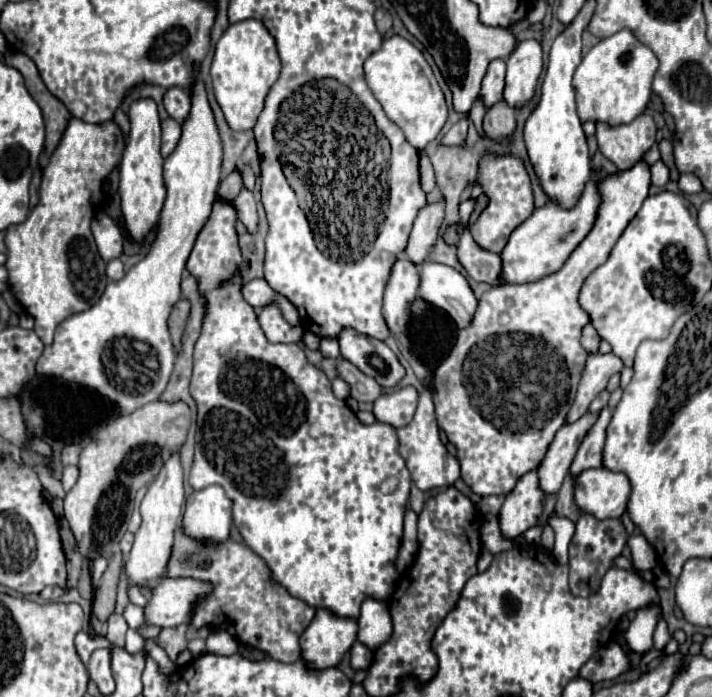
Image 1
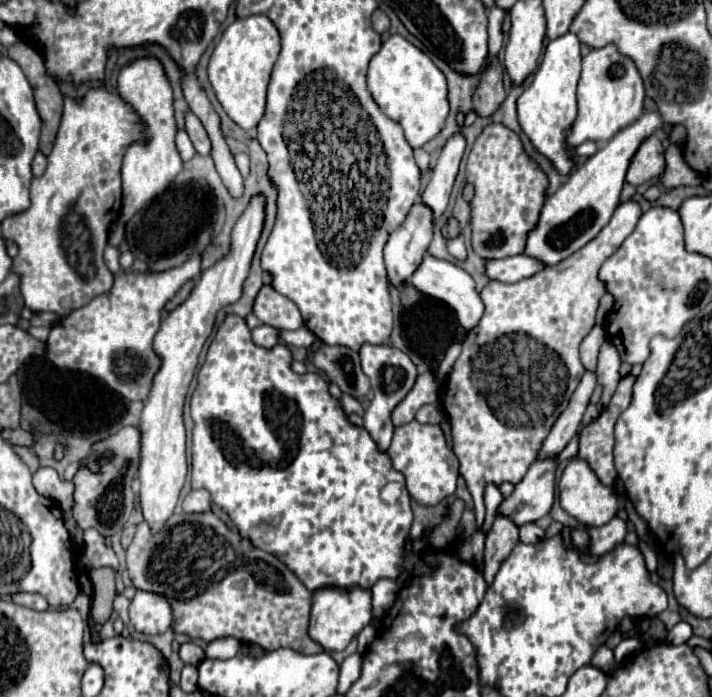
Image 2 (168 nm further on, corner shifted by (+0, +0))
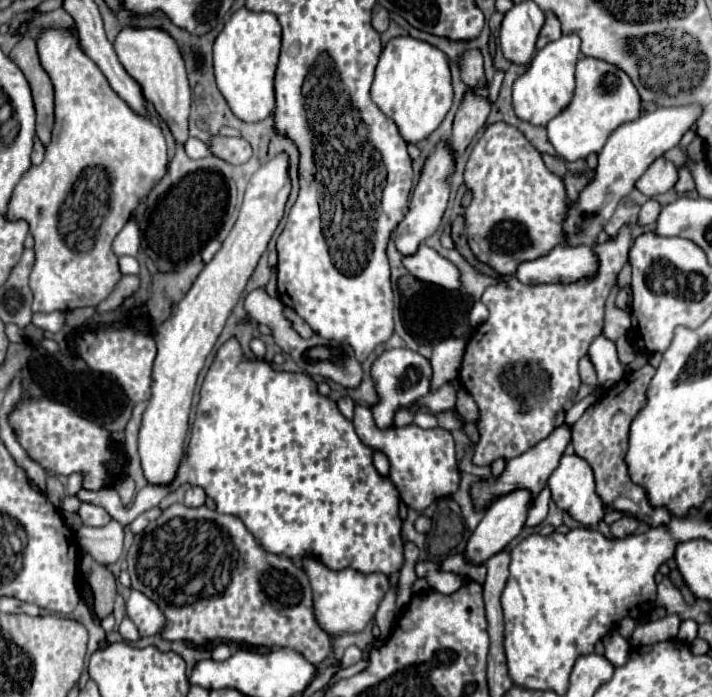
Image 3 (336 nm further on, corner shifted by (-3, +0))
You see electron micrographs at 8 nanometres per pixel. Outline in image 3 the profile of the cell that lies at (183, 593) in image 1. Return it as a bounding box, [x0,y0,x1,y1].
[126,590,164,636]

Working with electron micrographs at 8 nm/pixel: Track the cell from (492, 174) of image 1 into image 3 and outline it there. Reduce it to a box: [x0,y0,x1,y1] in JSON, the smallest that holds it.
[464,122,570,274]

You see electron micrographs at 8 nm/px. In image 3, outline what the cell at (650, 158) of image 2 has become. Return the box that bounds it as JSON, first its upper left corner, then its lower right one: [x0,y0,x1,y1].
[636,158,678,198]

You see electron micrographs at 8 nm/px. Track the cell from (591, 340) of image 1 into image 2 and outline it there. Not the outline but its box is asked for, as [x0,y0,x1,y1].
[581,326,605,370]

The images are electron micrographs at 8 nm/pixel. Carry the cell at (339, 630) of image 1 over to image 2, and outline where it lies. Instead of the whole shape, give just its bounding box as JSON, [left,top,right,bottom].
[309,588,371,650]

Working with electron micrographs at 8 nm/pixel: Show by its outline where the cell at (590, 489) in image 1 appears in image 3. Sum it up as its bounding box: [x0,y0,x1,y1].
[548,454,604,526]

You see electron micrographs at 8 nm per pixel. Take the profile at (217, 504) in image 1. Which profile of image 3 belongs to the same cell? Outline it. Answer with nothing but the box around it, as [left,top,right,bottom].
[184,486,206,506]

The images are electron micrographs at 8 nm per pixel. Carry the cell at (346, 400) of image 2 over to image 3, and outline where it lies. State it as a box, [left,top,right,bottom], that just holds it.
[352,406,460,512]

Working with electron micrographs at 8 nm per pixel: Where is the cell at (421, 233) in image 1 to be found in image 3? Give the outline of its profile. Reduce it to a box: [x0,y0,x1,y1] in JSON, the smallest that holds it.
[450,88,492,154]

